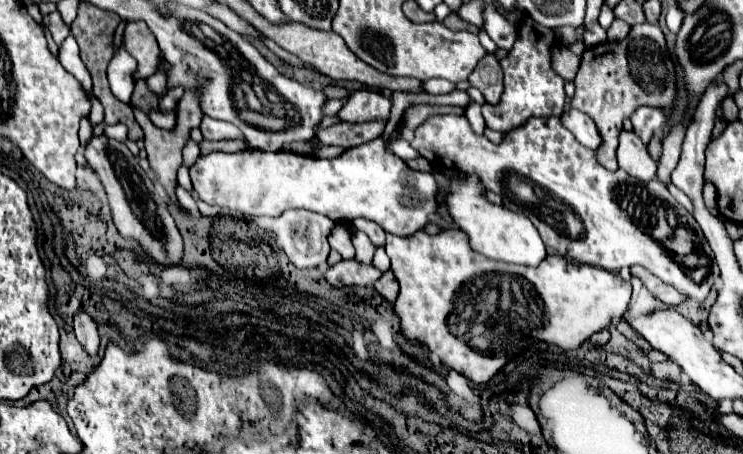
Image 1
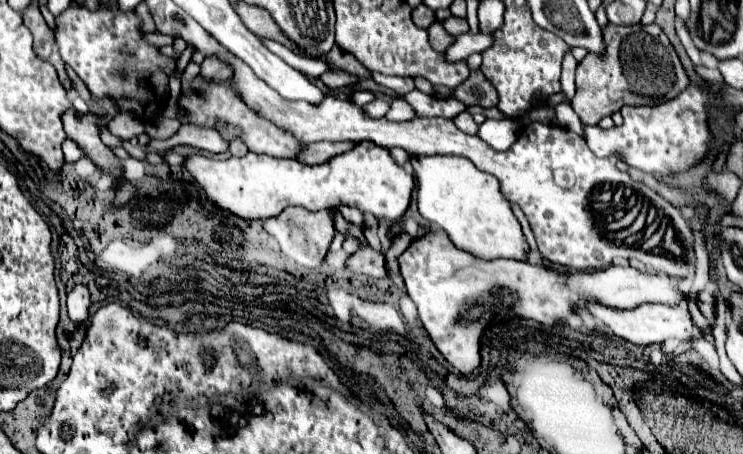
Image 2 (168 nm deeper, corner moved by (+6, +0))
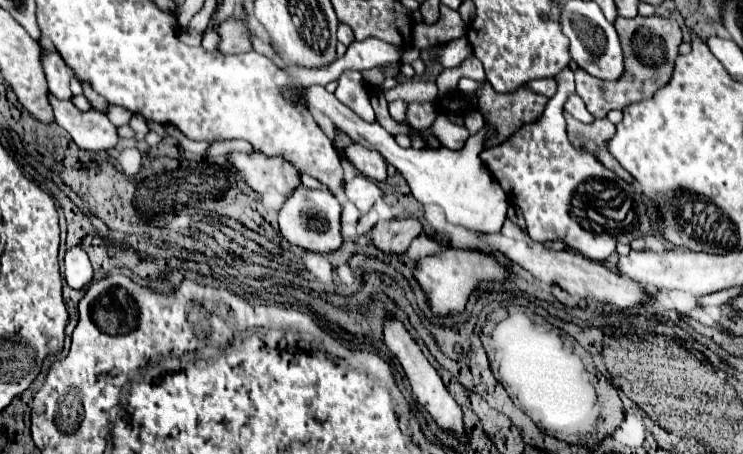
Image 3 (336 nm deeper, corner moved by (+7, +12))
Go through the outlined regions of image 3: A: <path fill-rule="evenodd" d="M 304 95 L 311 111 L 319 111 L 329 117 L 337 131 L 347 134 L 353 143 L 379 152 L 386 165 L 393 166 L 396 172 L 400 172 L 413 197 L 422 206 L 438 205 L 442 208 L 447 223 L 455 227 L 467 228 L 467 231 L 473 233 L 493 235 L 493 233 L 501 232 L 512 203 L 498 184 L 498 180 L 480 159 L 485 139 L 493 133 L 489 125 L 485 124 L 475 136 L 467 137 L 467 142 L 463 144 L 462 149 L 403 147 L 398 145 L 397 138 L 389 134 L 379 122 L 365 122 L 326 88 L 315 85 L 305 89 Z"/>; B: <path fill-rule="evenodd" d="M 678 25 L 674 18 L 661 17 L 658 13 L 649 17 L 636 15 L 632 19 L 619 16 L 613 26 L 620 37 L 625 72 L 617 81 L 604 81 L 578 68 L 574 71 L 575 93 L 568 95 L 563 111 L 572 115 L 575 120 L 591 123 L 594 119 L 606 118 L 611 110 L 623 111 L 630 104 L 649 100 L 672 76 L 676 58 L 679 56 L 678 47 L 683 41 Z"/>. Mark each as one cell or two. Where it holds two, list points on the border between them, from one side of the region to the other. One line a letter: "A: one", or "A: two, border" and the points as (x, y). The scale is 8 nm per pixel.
A: one
B: two, border (575, 92), (582, 100), (586, 109), (595, 118)

